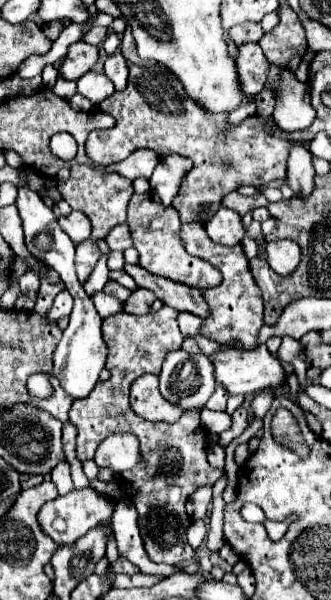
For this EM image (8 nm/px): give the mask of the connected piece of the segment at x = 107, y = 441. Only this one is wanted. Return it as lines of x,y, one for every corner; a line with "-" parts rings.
113,433
105,437
97,447
95,463
103,467
111,467
111,471
115,473
123,473
143,463
139,439
131,433

